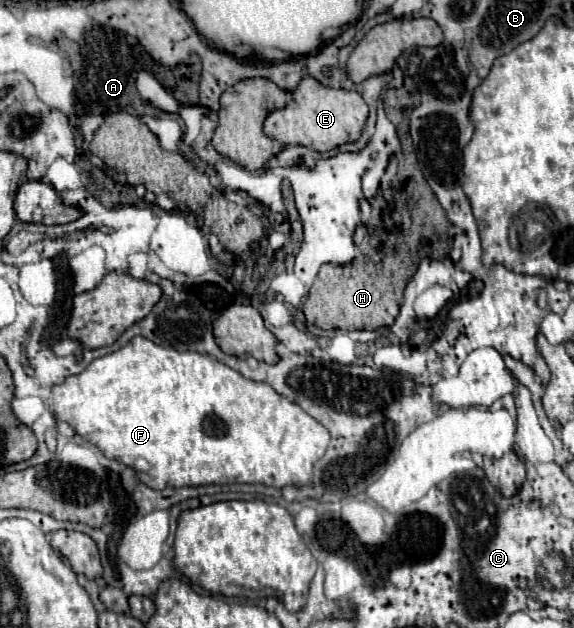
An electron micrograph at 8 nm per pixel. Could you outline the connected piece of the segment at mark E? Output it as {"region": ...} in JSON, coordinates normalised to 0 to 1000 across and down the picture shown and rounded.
{"region":[[[531,119],[514,145],[507,145],[507,161],[479,174],[462,189],[462,212],[493,231],[531,231],[556,244],[580,234],[625,221],[639,193],[639,164],[629,148],[608,142],[580,142],[559,135],[549,123]]]}

